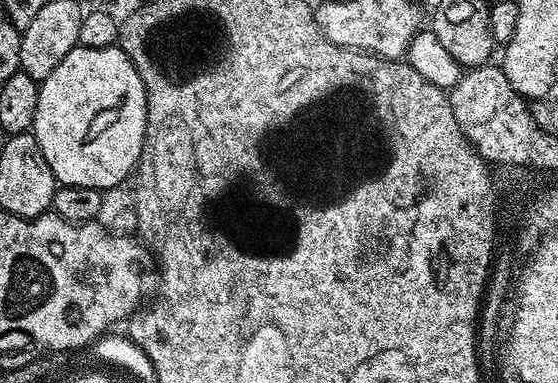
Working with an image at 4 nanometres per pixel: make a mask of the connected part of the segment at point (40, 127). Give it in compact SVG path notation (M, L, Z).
M121 48L83 49L64 55L64 63L48 75L38 86L36 119L32 130L40 143L40 151L54 172L55 182L62 185L108 190L121 185L135 172L142 157L142 144L146 138L146 92L136 67Z

